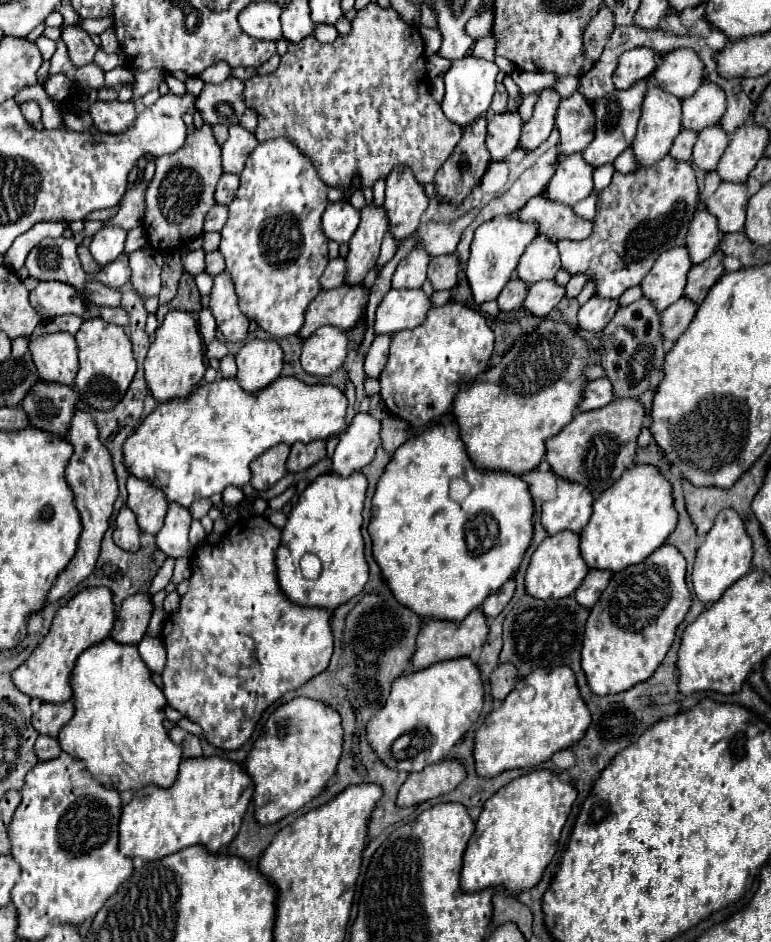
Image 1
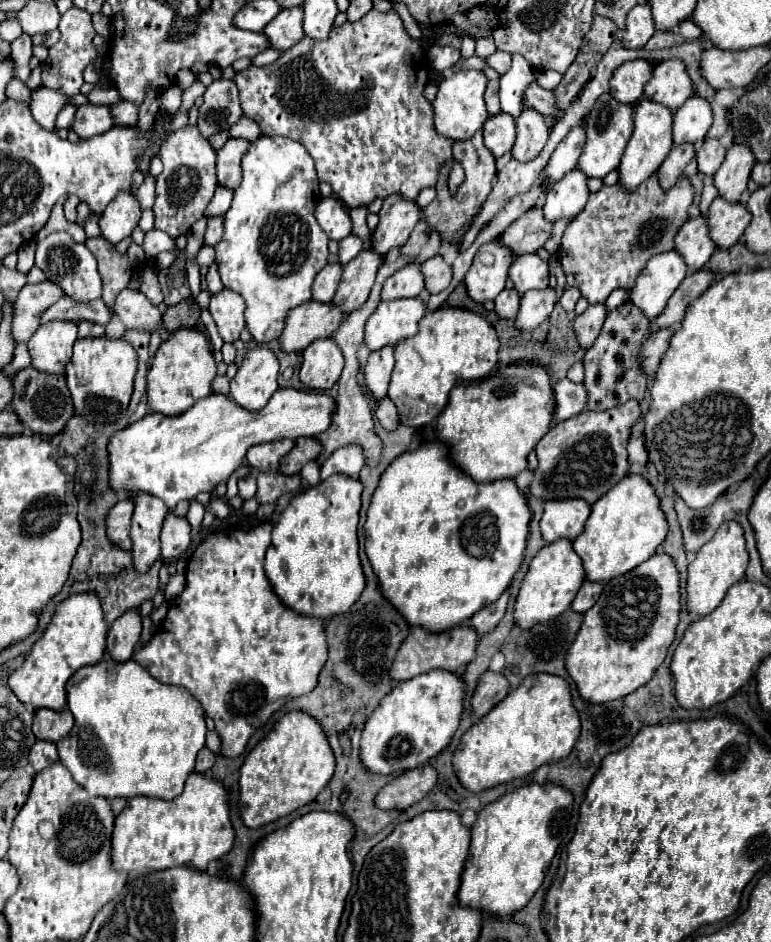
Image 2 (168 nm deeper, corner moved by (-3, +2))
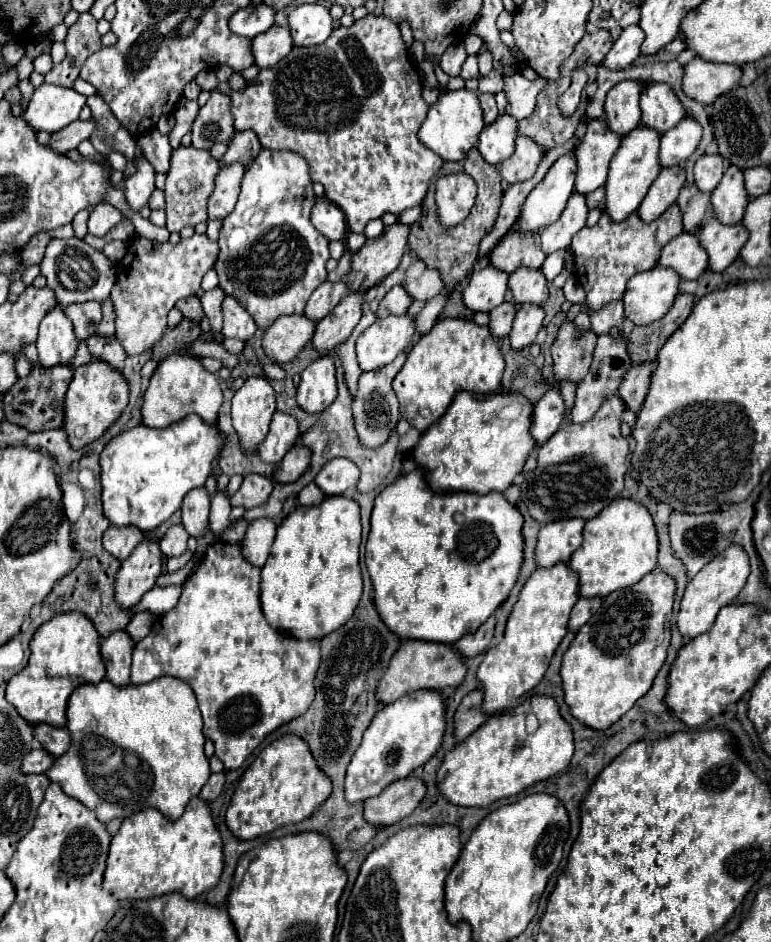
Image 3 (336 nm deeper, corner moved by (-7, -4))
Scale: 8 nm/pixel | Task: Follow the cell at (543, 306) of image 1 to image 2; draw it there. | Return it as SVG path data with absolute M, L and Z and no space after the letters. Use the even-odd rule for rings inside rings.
M552 288L528 290L528 294L520 298L520 310L514 326L518 330L534 330L538 324L542 324L550 316L554 304L556 304L556 294Z

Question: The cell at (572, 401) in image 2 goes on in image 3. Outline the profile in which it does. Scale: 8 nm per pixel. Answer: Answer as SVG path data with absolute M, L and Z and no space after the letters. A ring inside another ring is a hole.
M558 388L548 390L534 406L532 414L532 436L542 446L566 420L566 404Z

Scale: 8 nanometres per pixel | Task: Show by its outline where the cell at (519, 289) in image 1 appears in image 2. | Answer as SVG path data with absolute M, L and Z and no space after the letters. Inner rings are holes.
M512 288L512 290L504 290L496 296L494 310L500 318L516 318L518 304L520 304L520 294L516 294L516 290Z

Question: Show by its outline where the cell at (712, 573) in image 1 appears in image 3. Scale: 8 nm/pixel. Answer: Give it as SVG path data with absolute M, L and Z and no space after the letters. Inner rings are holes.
M730 544L716 560L710 560L686 586L684 598L680 602L680 614L678 614L678 628L682 636L694 638L698 634L704 634L712 628L718 610L724 604L730 604L740 594L742 586L746 584L746 578L750 574L750 562L746 552L740 548L740 544Z

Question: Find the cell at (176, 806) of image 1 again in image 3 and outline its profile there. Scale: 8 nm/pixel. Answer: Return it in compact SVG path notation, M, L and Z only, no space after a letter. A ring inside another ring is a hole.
M194 796L178 820L170 820L156 808L144 808L122 820L122 826L110 844L104 888L108 888L118 900L152 898L174 890L194 900L218 884L222 870L222 836L214 824L208 802Z

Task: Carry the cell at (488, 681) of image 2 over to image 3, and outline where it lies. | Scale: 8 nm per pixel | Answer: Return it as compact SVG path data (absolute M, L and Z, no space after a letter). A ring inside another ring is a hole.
M480 688L470 692L458 706L456 714L454 714L454 724L456 724L456 740L464 740L468 738L476 728L480 728L484 724L484 720L488 716L484 716L484 712L480 712L480 700L482 698L482 692Z

